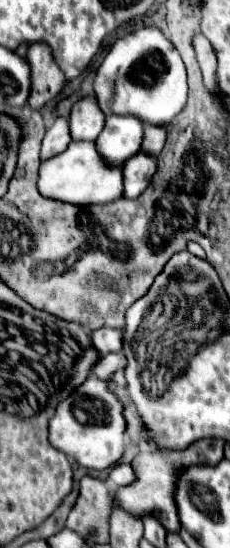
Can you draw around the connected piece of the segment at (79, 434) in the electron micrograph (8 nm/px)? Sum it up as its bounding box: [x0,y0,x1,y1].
[49,377,125,471]

